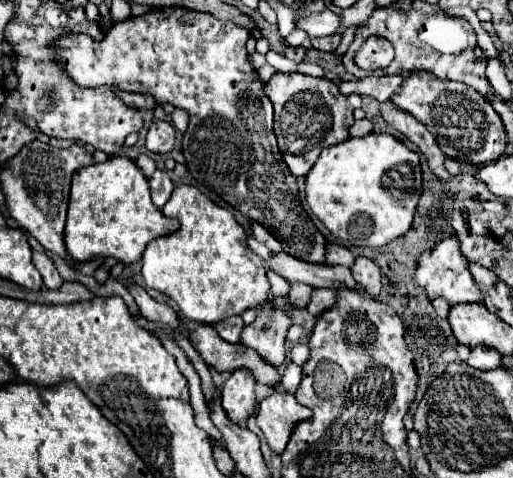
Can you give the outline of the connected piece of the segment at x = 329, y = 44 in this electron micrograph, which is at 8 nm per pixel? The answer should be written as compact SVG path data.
M335 35L335 37L327 37L327 39L311 39L313 47L319 49L319 51L335 51L337 45L339 45L339 39L341 35Z

